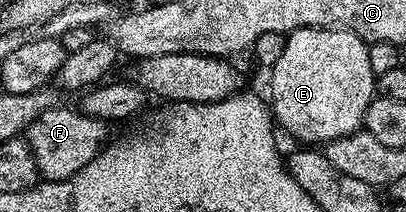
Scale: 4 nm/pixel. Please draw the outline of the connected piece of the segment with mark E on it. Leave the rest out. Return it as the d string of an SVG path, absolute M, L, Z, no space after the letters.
M297 29L285 38L283 55L271 67L268 100L276 124L309 147L324 147L329 142L358 132L364 126L365 112L375 96L375 76L368 58L369 45L354 33L342 29Z

